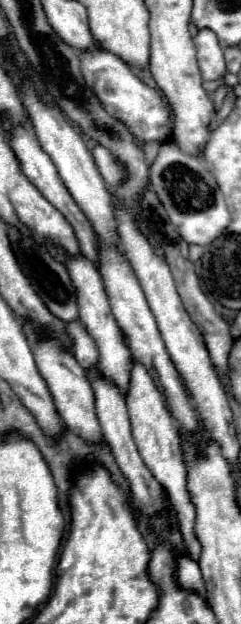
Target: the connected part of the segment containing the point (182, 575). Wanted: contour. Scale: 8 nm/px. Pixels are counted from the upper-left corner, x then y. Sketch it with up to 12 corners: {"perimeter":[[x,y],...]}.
{"perimeter":[[178,556],[178,584],[206,594],[194,560]]}

